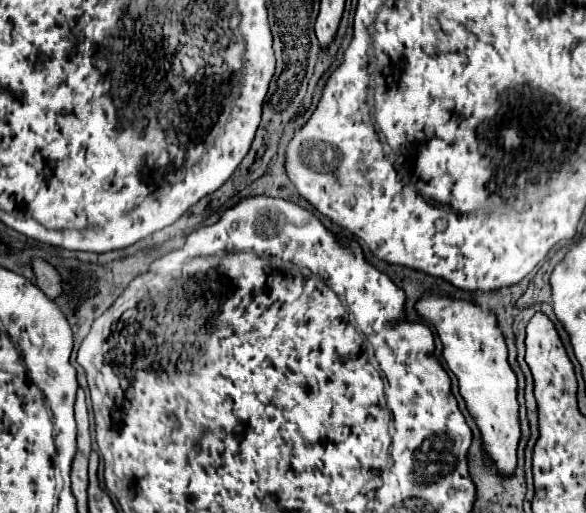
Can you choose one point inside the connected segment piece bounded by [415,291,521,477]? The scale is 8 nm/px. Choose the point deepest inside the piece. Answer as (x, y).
(474, 347)

